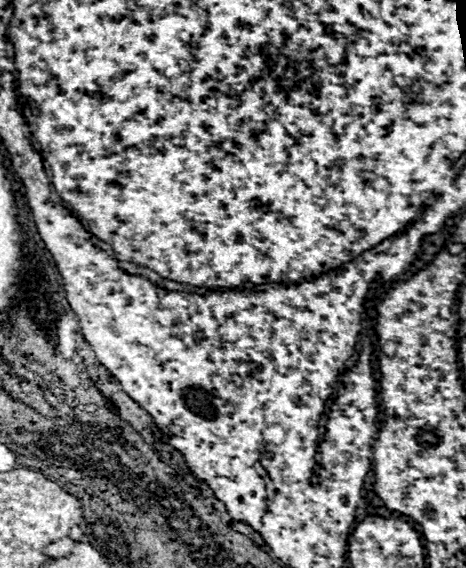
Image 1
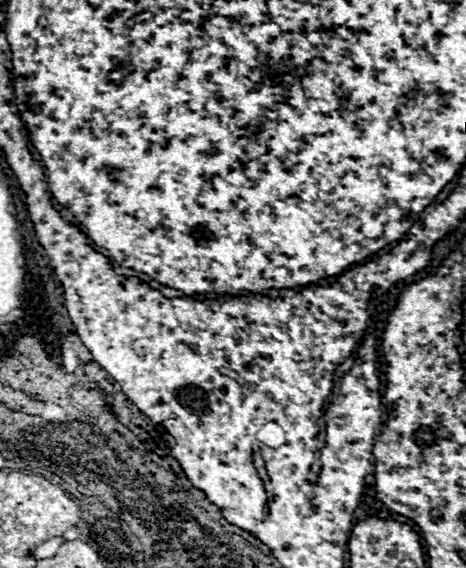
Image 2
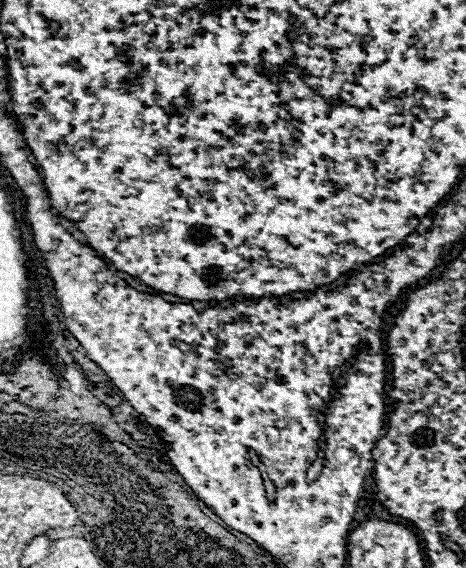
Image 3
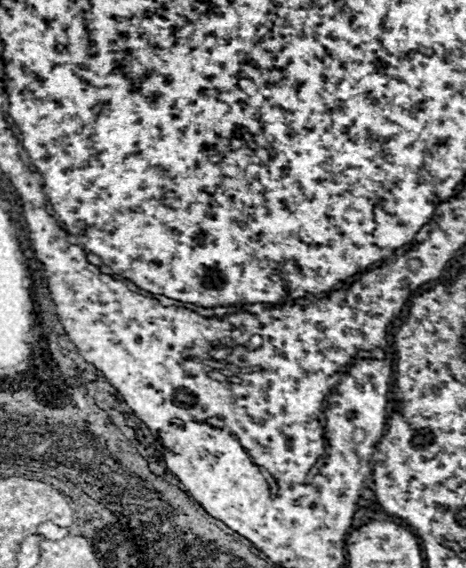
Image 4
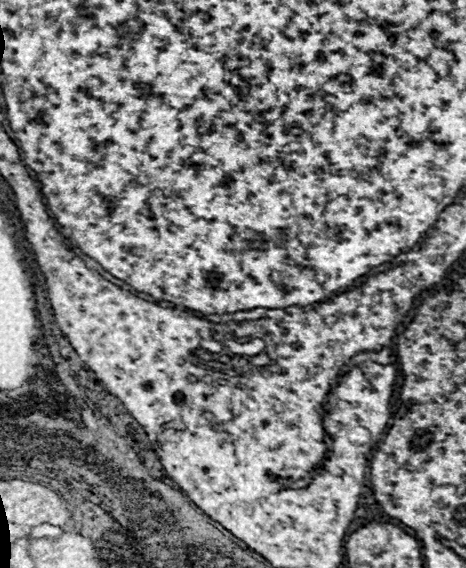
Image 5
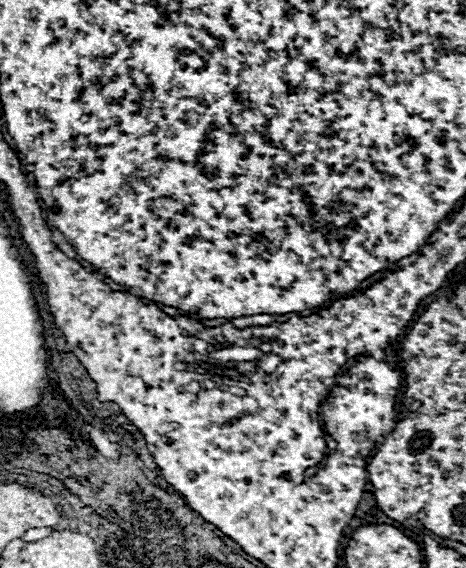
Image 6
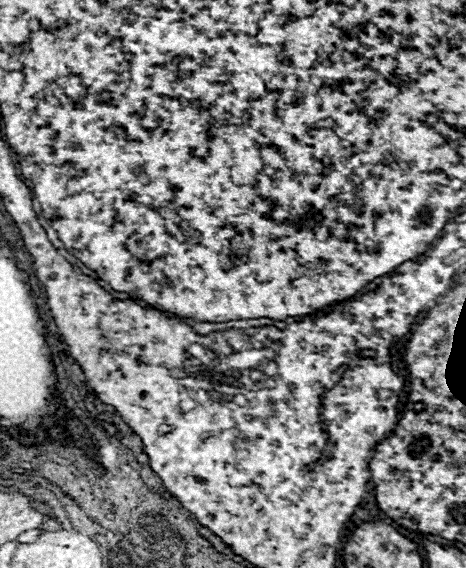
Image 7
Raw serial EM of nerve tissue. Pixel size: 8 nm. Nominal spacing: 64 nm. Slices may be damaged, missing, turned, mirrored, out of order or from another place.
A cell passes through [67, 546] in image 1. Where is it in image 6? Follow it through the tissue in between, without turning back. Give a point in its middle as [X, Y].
[13, 567]

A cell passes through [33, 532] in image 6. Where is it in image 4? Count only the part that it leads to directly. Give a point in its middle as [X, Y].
[49, 531]

